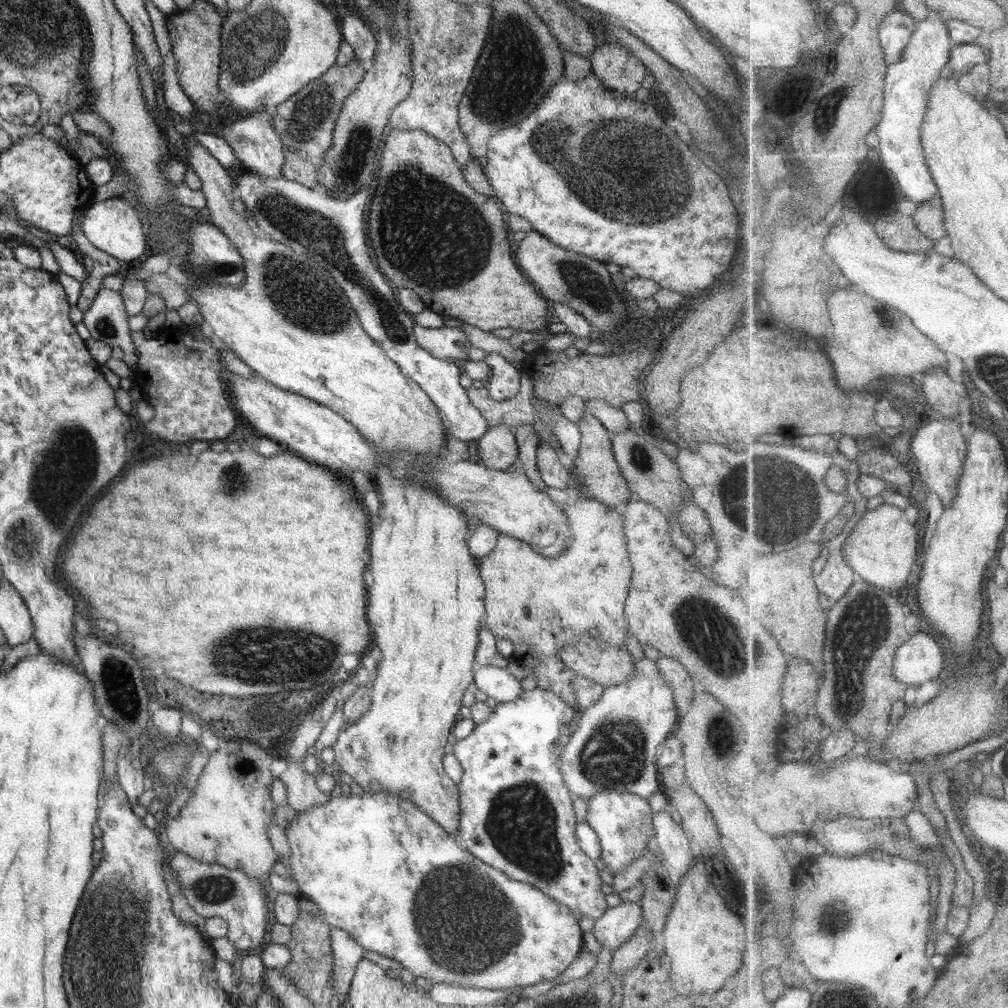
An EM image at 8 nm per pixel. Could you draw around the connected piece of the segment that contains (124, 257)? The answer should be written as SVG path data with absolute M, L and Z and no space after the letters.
M120 198L91 202L86 207L85 215L80 223L83 234L98 250L107 252L119 261L136 260L149 253L148 228L142 221L142 213L137 206L130 206L128 202Z

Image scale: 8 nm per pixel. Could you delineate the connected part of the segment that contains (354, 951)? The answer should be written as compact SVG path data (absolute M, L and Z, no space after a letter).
M331 926L330 940L331 955L334 960L333 986L336 990L336 1000L347 1004L347 994L352 986L352 978L365 950L348 932L338 927Z

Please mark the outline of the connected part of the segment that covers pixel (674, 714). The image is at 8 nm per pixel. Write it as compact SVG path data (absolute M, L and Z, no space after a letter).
M642 657L634 659L635 673L620 685L605 687L600 700L588 708L579 710L576 718L578 729L572 732L570 740L563 746L559 769L572 797L589 800L591 796L607 790L635 794L648 801L660 786L657 774L657 755L663 742L677 733L681 715L676 709L673 691L663 679L656 661Z

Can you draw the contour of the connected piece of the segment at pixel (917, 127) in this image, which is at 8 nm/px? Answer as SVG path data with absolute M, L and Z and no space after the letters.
M934 12L930 19L919 23L904 58L890 67L886 80L886 106L877 125L882 138L882 156L886 166L894 172L894 184L902 189L906 199L919 206L941 194L933 170L928 166L926 147L923 145L923 126L929 113L932 91L936 83L947 75L956 48L947 22L945 14Z

